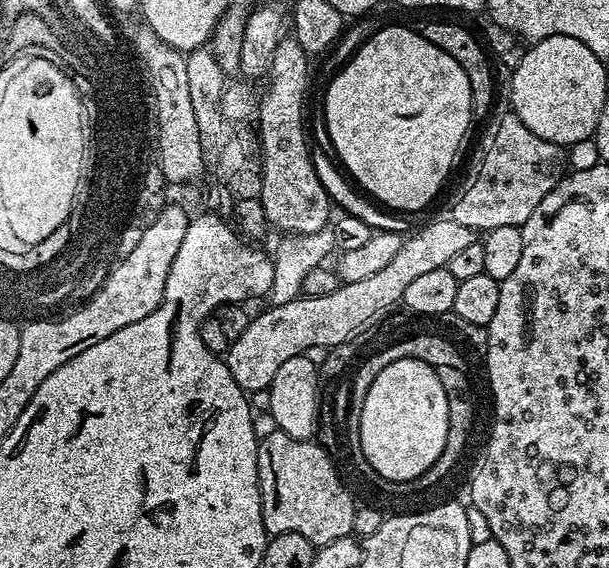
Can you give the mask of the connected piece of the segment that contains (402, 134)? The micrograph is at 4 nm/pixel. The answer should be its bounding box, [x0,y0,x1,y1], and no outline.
[324,24,474,211]

